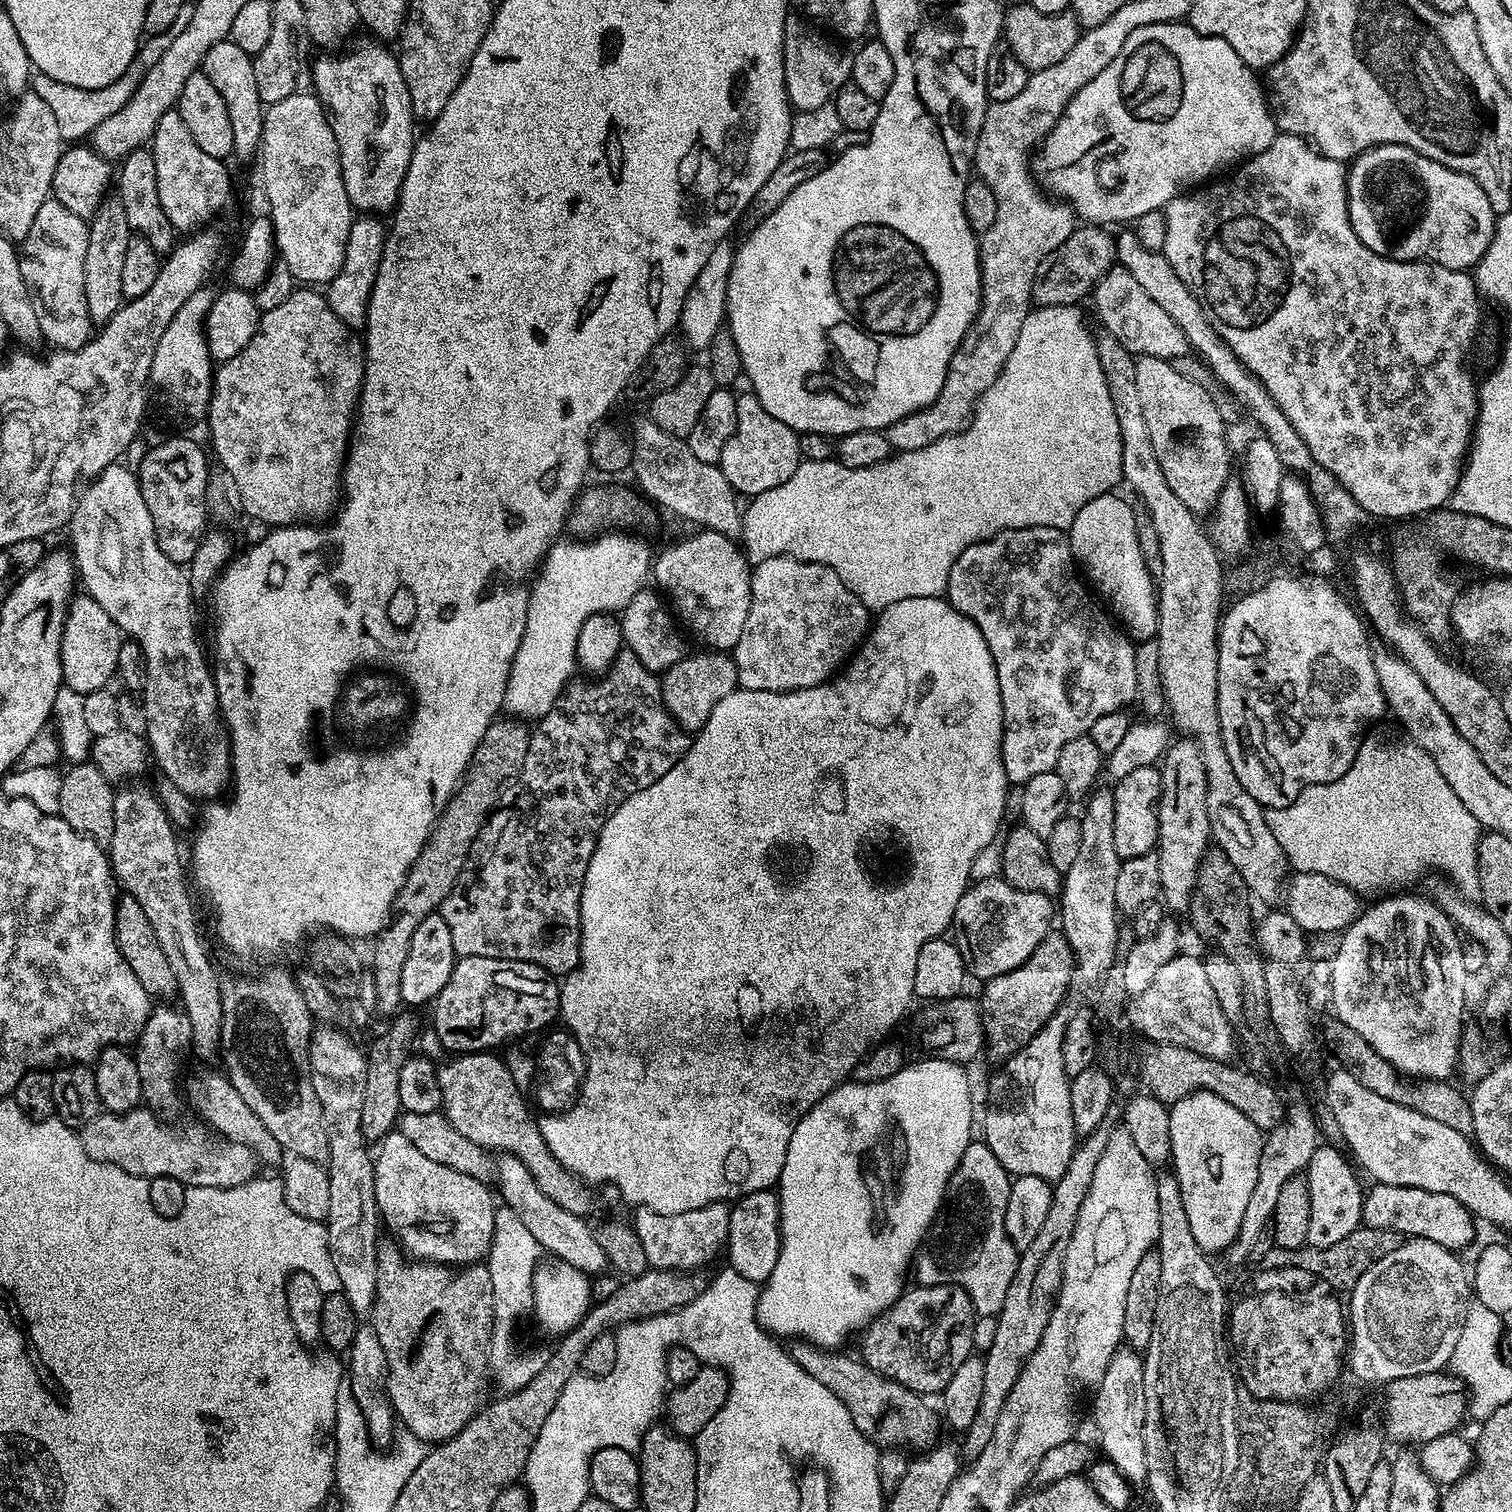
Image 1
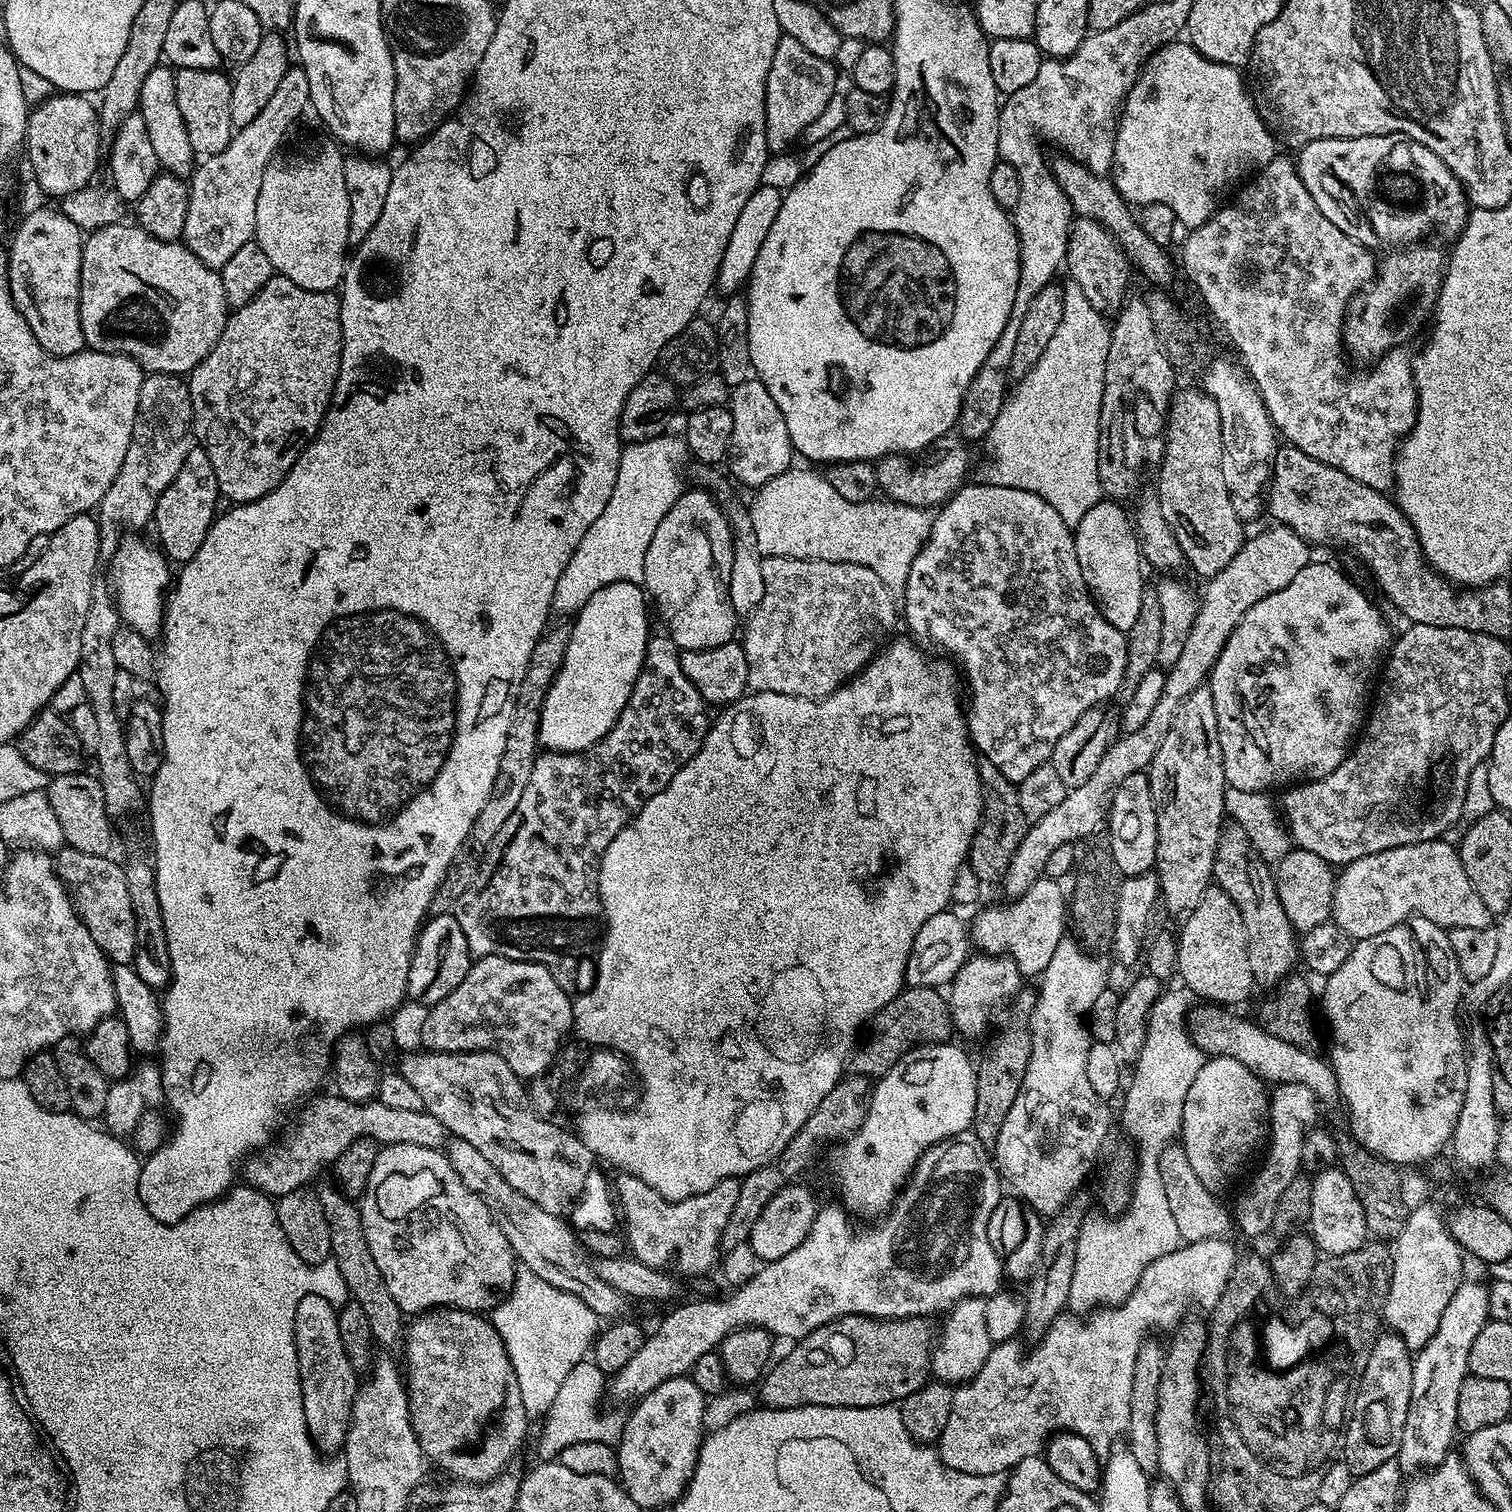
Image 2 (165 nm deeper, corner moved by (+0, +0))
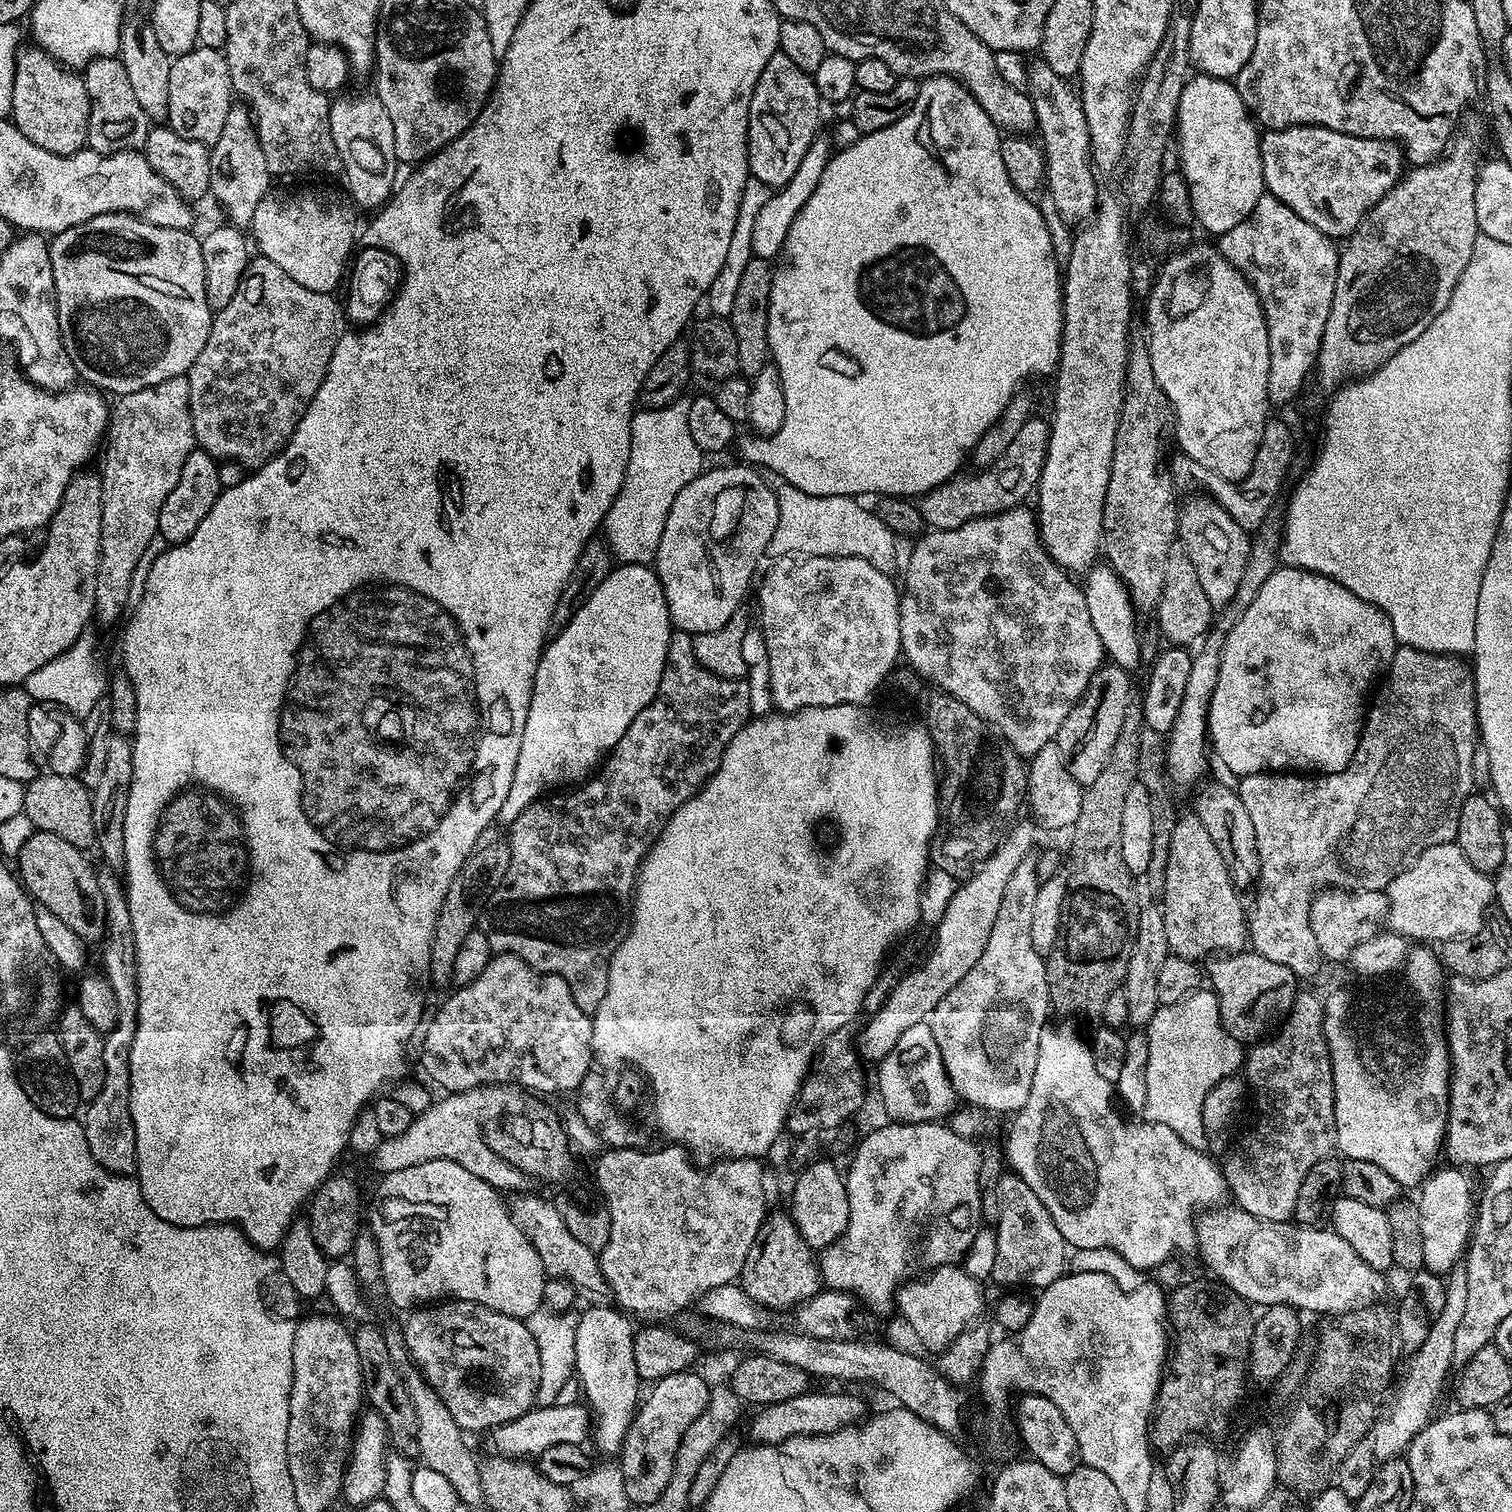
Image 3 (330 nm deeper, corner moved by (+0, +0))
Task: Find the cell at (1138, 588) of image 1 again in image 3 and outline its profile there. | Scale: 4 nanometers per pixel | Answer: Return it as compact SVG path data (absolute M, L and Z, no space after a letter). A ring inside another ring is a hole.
M1100 562L1087 573L1086 579L1088 581L1082 584L1086 610L1090 610L1090 622L1094 622L1098 638L1102 638L1105 657L1129 674L1135 673L1140 664L1140 636L1136 633L1138 613L1122 578L1107 563Z

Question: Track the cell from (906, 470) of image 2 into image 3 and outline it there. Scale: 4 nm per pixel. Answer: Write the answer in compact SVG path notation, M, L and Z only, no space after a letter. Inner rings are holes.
M1047 419L1028 420L1026 426L1022 426L1022 430L1018 430L1018 438L1014 438L1014 442L1010 442L1006 454L1002 454L1002 458L998 458L998 462L994 462L989 468L972 470L969 476L957 474L942 486L925 492L918 500L918 507L925 525L937 532L958 530L958 526L971 520L1021 507L1027 501L1024 499L1028 495L1031 497L1037 491L1044 459L1048 453L1049 427Z

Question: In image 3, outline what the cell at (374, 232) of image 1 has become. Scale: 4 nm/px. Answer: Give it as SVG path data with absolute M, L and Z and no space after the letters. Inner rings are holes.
M375 94L344 95L337 95L329 103L328 117L330 134L340 155L340 168L342 173L344 172L345 182L348 183L347 195L357 209L379 210L392 199L398 184L398 179L396 180L398 161L394 154L394 125L390 123L390 114L386 114L386 106L382 106L382 102Z

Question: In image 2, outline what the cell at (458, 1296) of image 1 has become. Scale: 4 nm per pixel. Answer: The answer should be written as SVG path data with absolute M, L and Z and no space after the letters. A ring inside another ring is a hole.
M441 1307L439 1310L429 1310L423 1314L417 1315L416 1320L407 1325L406 1339L403 1341L404 1348L403 1367L406 1369L406 1387L408 1390L408 1409L410 1410L410 1418L414 1426L414 1434L418 1438L418 1442L422 1446L425 1457L429 1461L432 1460L440 1468L445 1468L449 1472L449 1477L455 1478L460 1482L469 1484L484 1484L488 1480L492 1480L499 1472L505 1471L509 1467L508 1464L516 1456L516 1451L524 1444L524 1439L528 1436L528 1423L530 1417L523 1406L522 1391L519 1389L518 1376L515 1374L514 1366L511 1364L511 1354L507 1352L507 1346L500 1337L495 1323L487 1315L478 1312L466 1312L462 1308Z

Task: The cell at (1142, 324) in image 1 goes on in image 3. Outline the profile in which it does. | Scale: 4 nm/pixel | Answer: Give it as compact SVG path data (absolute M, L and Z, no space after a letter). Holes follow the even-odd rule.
M1036 58L1028 66L1028 88L1036 115L1036 128L1046 157L1046 188L1052 194L1058 214L1069 226L1092 219L1102 192L1096 189L1097 173L1092 163L1090 134L1079 91L1065 77L1054 74L1046 62Z

